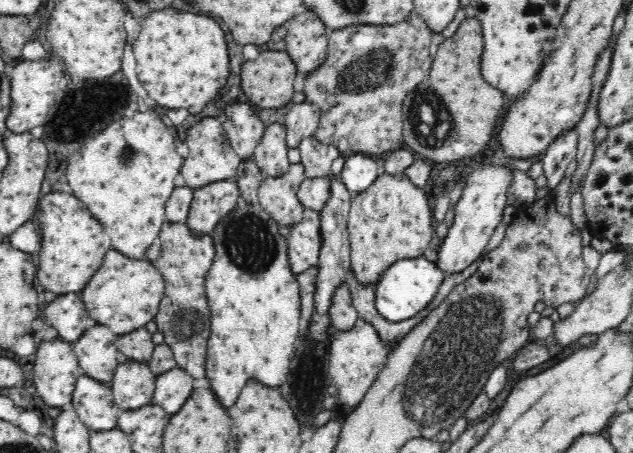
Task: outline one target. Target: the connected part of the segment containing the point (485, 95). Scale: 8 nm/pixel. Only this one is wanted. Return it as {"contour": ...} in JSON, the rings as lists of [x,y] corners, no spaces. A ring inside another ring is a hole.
{"contour":[[[476,17],[472,19],[466,18],[461,22],[453,37],[445,39],[439,45],[439,50],[434,57],[429,74],[416,87],[417,91],[419,91],[417,97],[408,99],[403,103],[403,117],[405,117],[403,119],[403,136],[405,148],[420,153],[423,155],[423,158],[433,159],[433,161],[437,162],[452,162],[456,159],[460,160],[464,157],[471,157],[471,155],[485,150],[487,144],[495,137],[495,133],[497,133],[501,113],[505,113],[505,94],[499,88],[495,88],[484,81],[482,72],[480,71],[483,50],[483,29],[481,22]],[[423,105],[427,105],[427,109],[431,111],[431,115],[427,115],[429,111],[423,113]],[[423,115],[427,115],[427,119],[431,117],[433,121],[423,123]]]}

